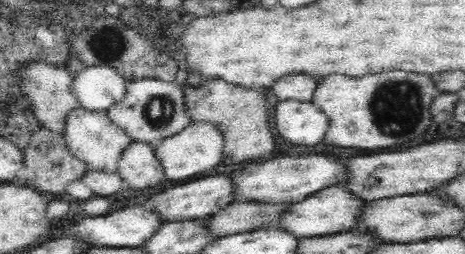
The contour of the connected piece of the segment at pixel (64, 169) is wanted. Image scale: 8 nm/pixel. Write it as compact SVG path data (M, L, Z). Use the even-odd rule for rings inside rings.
M43 126L32 134L29 146L23 150L23 169L27 176L28 185L40 191L41 194L49 193L53 196L65 193L67 184L83 178L86 167L86 163L69 152L61 134L51 132Z

